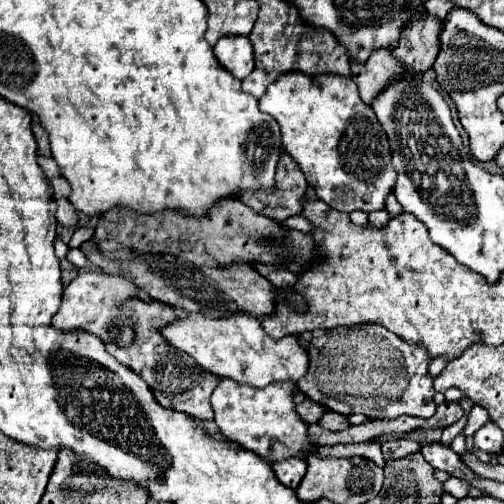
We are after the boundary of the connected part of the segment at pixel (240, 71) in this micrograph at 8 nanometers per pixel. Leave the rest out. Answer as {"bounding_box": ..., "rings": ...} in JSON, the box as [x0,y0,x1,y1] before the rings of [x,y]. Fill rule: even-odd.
{"bounding_box":[214,37,254,79],"rings":[[[226,37],[214,45],[214,57],[236,79],[244,79],[254,69],[254,51],[248,37]]]}

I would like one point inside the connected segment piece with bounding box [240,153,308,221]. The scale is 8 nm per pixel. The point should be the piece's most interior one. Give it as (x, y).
(286, 200)

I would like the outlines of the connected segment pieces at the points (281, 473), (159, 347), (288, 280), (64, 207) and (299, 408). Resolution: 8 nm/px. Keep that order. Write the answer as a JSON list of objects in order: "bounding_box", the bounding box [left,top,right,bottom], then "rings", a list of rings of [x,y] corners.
[{"bounding_box":[272,459,306,489],"rings":[[[286,459],[282,463],[272,465],[276,477],[290,489],[296,489],[306,473],[306,463],[302,459]]]},{"bounding_box":[106,299,220,421],"rings":[[[132,299],[126,303],[130,307],[130,319],[134,319],[134,341],[128,347],[118,347],[116,343],[106,343],[108,353],[112,353],[120,363],[126,363],[136,375],[140,375],[148,387],[152,389],[156,401],[166,409],[178,409],[182,413],[188,413],[194,419],[210,421],[212,419],[212,407],[210,407],[210,395],[220,383],[220,377],[204,371],[190,355],[174,349],[162,335],[160,329],[166,325],[164,319],[178,319],[174,315],[174,309],[170,305],[158,303],[158,301],[142,301]]]},{"bounding_box":[254,263,296,287],"rings":[[[256,263],[254,267],[256,267],[256,271],[258,271],[260,275],[264,275],[264,277],[274,285],[274,287],[296,283],[296,277],[294,277],[292,273],[288,273],[288,271],[276,271],[276,269],[270,269],[270,267],[262,265],[262,263]]]},{"bounding_box":[56,199,78,227],"rings":[[[58,199],[58,211],[56,211],[56,219],[62,227],[76,227],[78,223],[78,213],[72,207],[72,203],[68,199]]]},{"bounding_box":[296,399,324,423],"rings":[[[304,399],[302,403],[296,405],[296,413],[300,415],[300,419],[302,419],[304,423],[316,423],[316,421],[322,417],[324,409],[322,409],[318,403],[314,403],[314,401],[310,401],[310,399]]]}]

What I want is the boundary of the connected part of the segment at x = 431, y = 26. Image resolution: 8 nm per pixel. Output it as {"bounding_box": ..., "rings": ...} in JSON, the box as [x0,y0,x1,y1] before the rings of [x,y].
{"bounding_box":[392,11,442,73],"rings":[[[424,11],[402,31],[402,41],[392,55],[416,73],[428,71],[440,53],[440,31],[442,23]]]}

